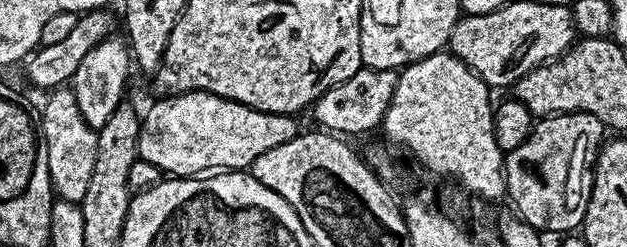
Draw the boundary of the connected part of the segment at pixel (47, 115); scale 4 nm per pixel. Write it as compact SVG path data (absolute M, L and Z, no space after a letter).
M71 88L52 90L46 95L46 98L47 103L42 103L41 106L41 117L43 120L45 148L49 156L51 189L60 199L82 203L85 191L89 189L89 180L93 177L93 164L97 160L97 131L82 118L81 111L77 106L77 99Z

